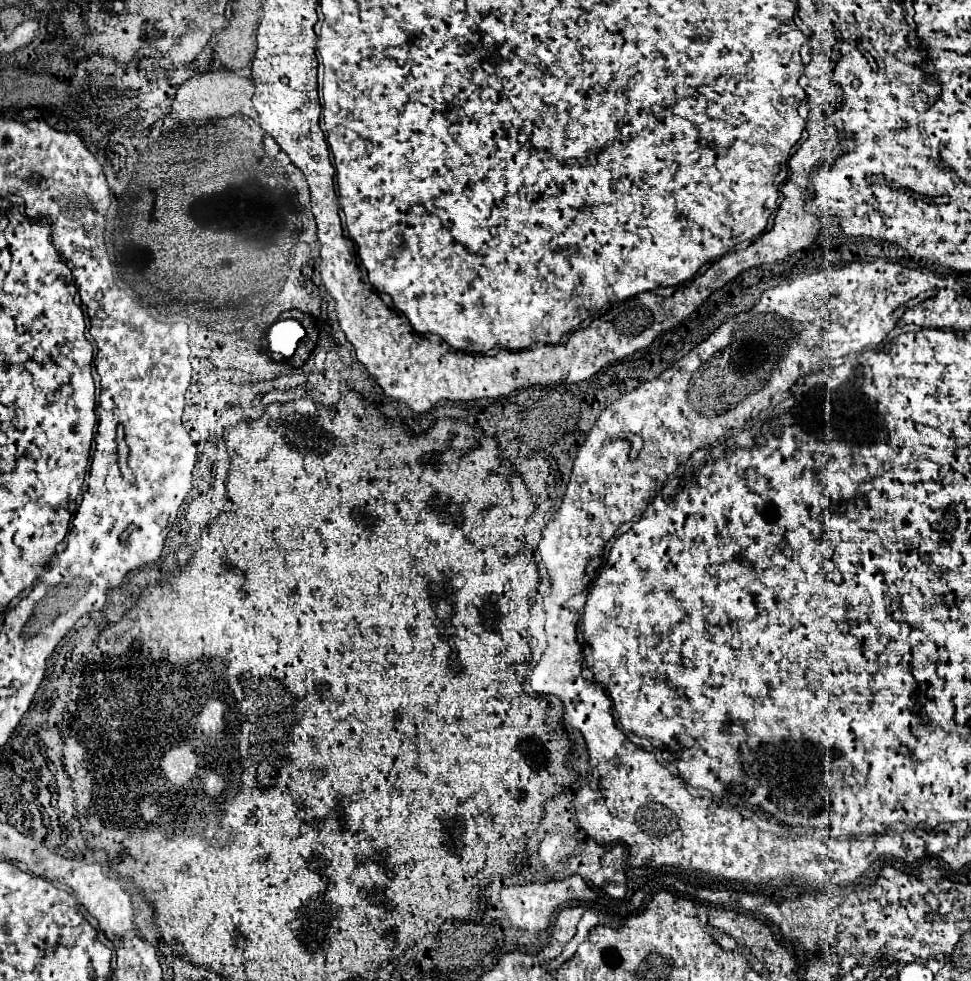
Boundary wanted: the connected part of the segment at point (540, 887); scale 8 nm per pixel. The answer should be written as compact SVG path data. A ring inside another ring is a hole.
M561 880L547 884L509 886L501 890L499 900L507 920L515 928L539 934L547 930L557 906L569 900L569 884Z

